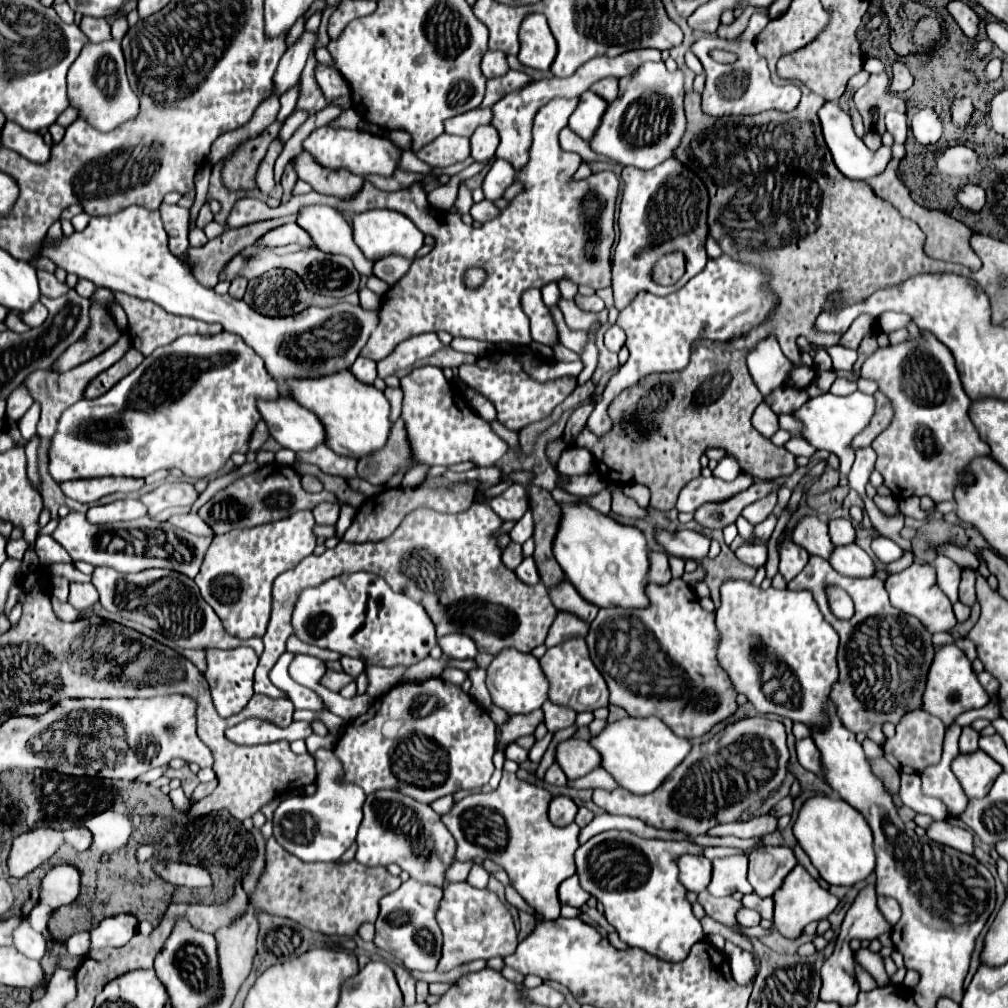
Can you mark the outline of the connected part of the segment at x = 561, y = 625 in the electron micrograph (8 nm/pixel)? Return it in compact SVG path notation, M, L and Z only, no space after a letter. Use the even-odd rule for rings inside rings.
M559 612L557 620L553 622L553 626L549 630L545 646L551 648L551 646L557 646L557 644L561 644L565 640L571 640L571 638L585 638L587 632L589 632L589 624L587 622L579 620L573 614Z

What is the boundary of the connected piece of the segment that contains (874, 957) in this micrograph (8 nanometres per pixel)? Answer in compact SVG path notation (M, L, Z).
M861 948L857 954L855 954L855 960L859 966L863 966L875 980L879 986L887 986L889 984L889 976L885 972L885 966L883 966L883 958L875 952L871 952L869 948Z

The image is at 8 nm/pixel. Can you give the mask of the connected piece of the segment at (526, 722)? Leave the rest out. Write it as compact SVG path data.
M535 710L531 714L515 714L509 716L509 720L505 724L499 726L497 732L497 751L493 756L493 763L497 770L502 770L506 759L505 748L515 742L521 736L533 734L537 724L543 720L543 712Z

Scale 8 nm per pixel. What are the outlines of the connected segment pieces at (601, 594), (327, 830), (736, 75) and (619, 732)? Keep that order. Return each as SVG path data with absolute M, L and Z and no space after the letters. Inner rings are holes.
M561 504L563 518L561 526L553 544L553 554L561 568L565 570L567 580L581 592L581 596L599 606L599 608L611 608L611 606L621 606L621 608L647 608L649 598L645 594L647 590L647 572L649 572L649 546L645 534L635 528L635 526L623 526L615 522L609 516L599 514L597 510L585 506L585 504Z
M317 750L313 758L317 764L315 794L311 796L299 794L299 796L283 798L273 814L273 836L287 852L295 854L303 862L335 862L353 844L355 832L351 830L355 828L349 826L359 828L359 822L363 818L361 806L365 802L365 792L359 786L341 784L337 780L341 774L341 764L337 762L333 750Z
M705 36L705 38L699 38L691 46L691 50L701 60L705 74L707 74L705 92L703 92L703 112L709 116L715 116L715 118L719 118L719 116L745 116L745 114L759 114L765 110L789 112L801 100L799 86L773 84L765 58L761 58L761 54L757 54L753 42L749 42L749 40L727 40L727 38L717 38L717 36ZM713 48L737 52L739 60L735 64L713 62L709 58L709 50L713 50Z
M623 718L613 724L607 724L607 728L591 738L593 746L597 746L603 762L601 768L605 768L613 778L619 782L621 788L633 792L633 794L649 794L659 788L659 784L685 760L685 756L691 750L691 742L687 738L681 738L665 726L659 718Z

